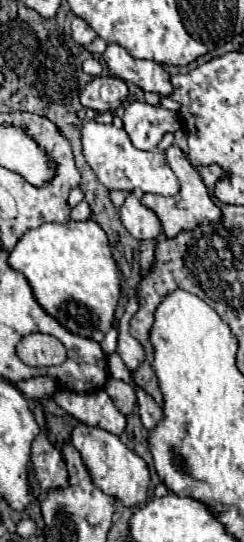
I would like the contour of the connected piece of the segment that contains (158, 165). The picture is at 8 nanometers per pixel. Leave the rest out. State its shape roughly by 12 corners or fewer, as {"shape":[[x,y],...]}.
{"shape":[[85,122],[83,154],[107,190],[175,196],[161,152]]}

